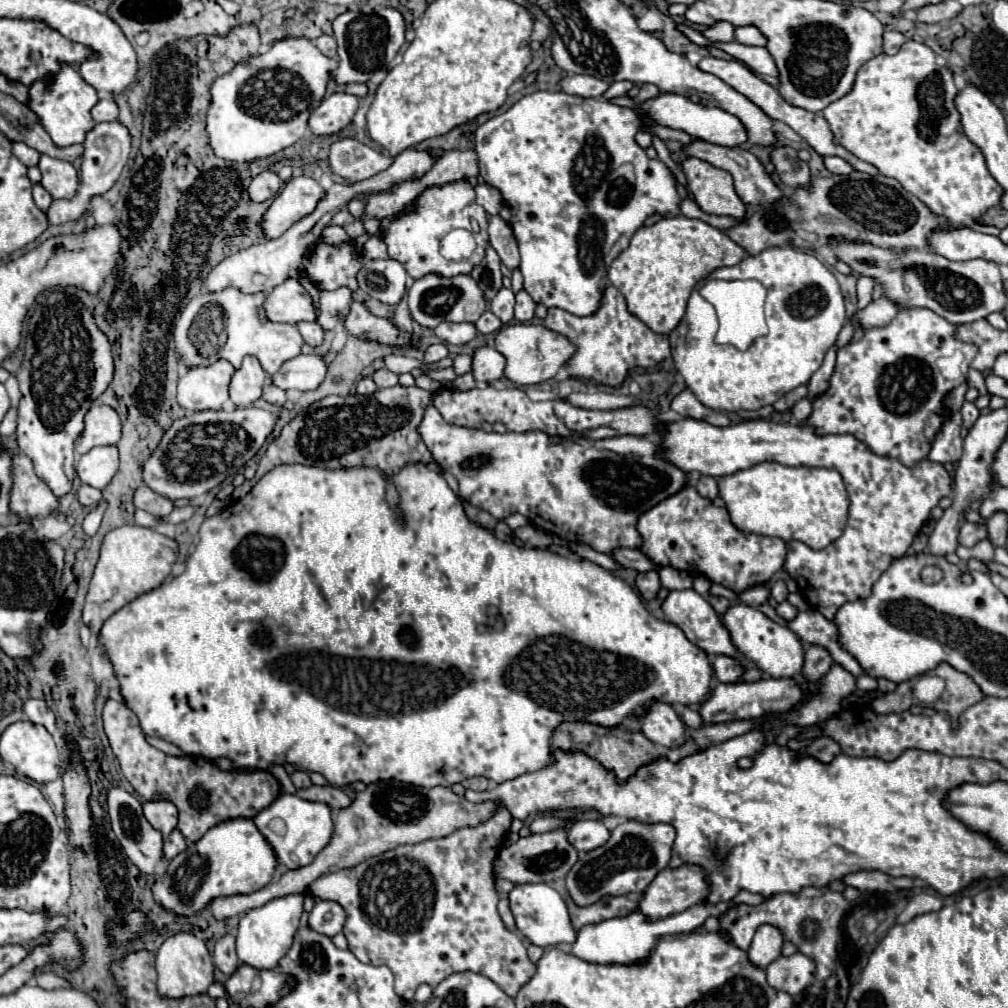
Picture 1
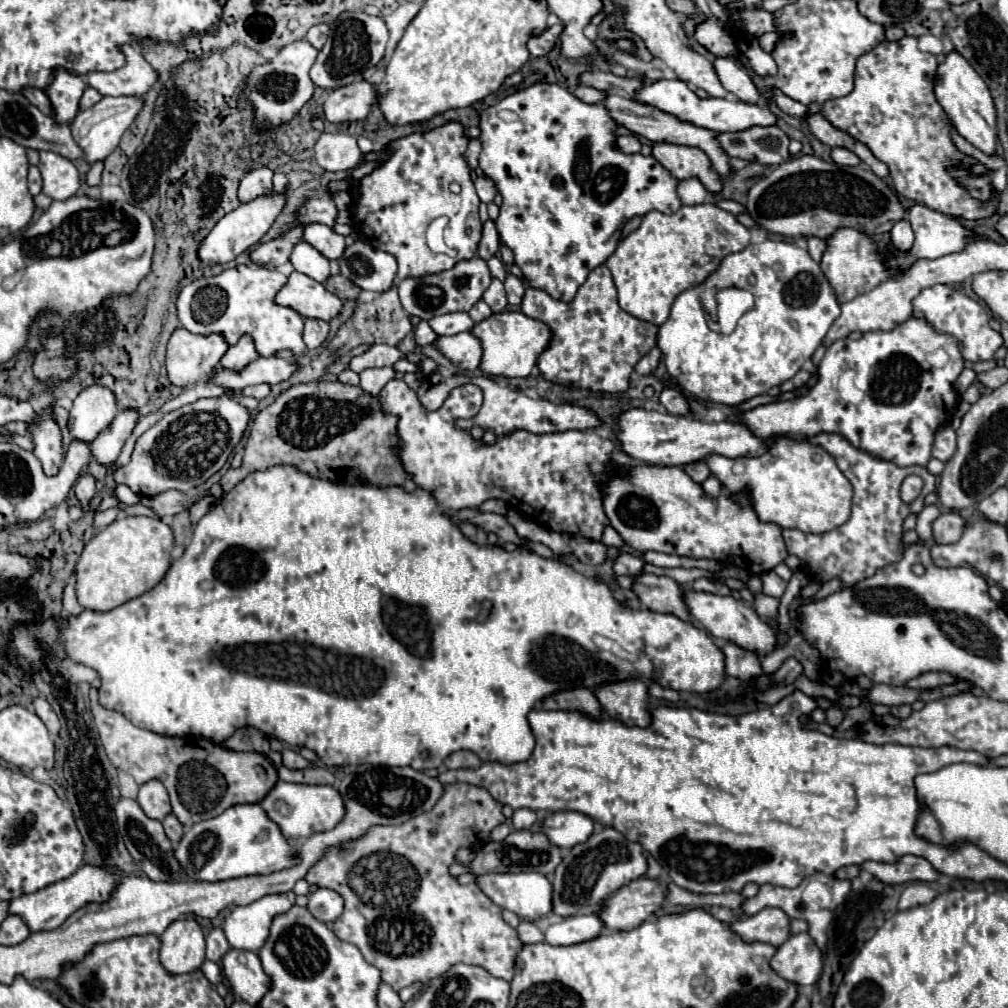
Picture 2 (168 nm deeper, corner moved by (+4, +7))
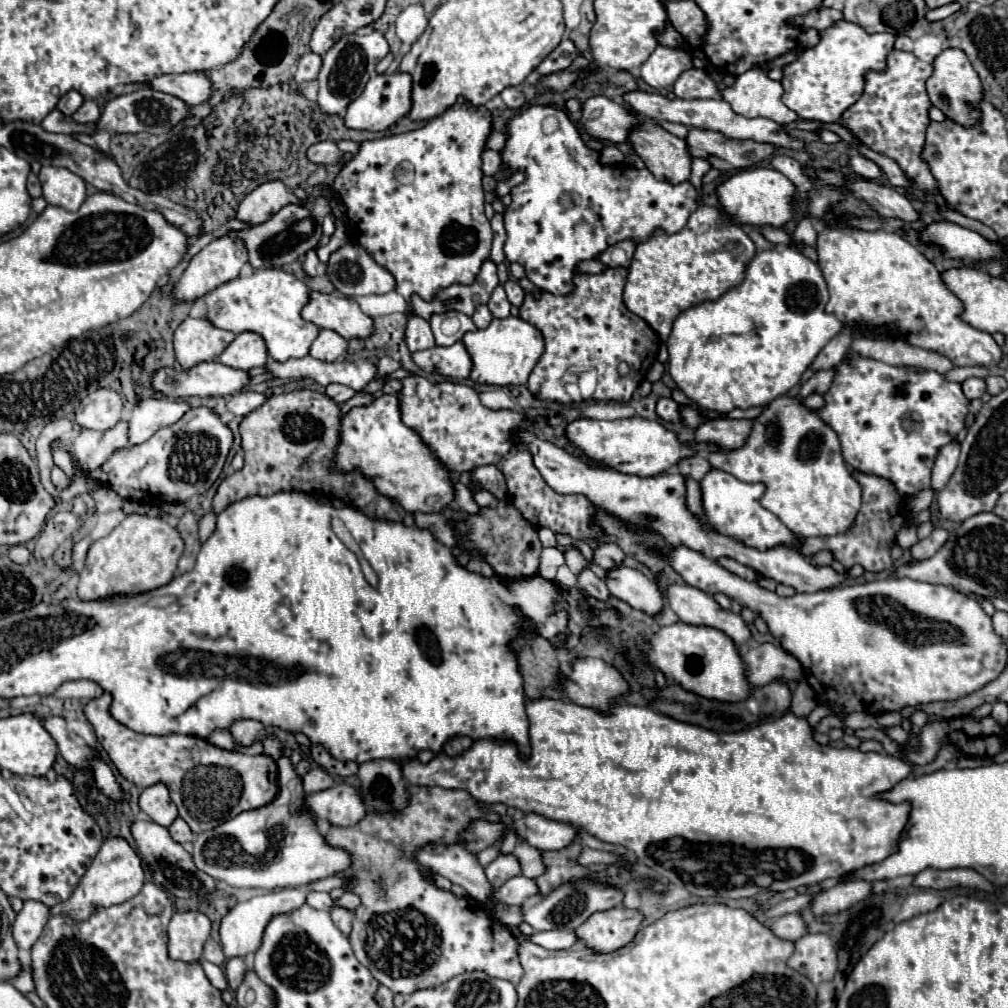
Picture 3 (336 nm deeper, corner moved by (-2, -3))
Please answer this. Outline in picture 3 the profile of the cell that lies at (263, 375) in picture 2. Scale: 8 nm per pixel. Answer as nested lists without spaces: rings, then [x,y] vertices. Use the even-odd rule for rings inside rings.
[[[203,361],[189,369],[181,367],[161,367],[151,375],[151,387],[157,393],[163,393],[165,397],[173,399],[187,399],[187,397],[227,397],[233,393],[239,393],[249,383],[249,375],[239,369],[231,369],[219,361]]]

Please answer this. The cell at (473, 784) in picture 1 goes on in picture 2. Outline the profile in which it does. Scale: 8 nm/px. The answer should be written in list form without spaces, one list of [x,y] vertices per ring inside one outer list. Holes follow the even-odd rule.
[[[457,751],[447,757],[445,767],[447,769],[477,769],[481,765],[479,757],[471,751]]]

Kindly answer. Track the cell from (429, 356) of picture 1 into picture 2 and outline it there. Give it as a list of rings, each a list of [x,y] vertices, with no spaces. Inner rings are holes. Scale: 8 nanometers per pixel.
[[[419,321],[419,325],[415,327],[415,343],[419,347],[427,347],[427,345],[433,345],[435,341],[437,341],[435,331],[427,325],[427,321]]]

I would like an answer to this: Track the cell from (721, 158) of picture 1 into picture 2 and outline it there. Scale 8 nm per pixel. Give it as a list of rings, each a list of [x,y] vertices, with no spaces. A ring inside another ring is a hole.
[[[609,95],[605,101],[605,107],[609,109],[609,115],[613,115],[613,119],[617,121],[617,125],[627,127],[629,131],[633,131],[635,135],[643,135],[653,143],[675,143],[675,145],[687,145],[687,147],[697,147],[703,153],[707,153],[707,157],[711,159],[715,171],[721,177],[729,177],[733,173],[729,161],[731,157],[723,151],[717,135],[713,131],[705,131],[703,127],[693,127],[691,123],[681,123],[679,119],[673,119],[673,115],[665,115],[663,111],[653,111],[653,107],[641,107],[641,103],[633,103],[633,99],[625,99],[619,95]]]

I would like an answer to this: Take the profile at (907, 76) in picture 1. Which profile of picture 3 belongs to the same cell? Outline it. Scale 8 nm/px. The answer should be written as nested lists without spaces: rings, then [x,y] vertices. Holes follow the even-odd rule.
[[[891,51],[887,57],[887,69],[883,73],[867,73],[863,97],[841,117],[841,125],[845,125],[863,145],[895,159],[921,191],[937,189],[931,171],[919,161],[919,149],[923,149],[923,137],[931,121],[931,101],[925,91],[925,81],[931,75],[931,69],[931,63],[921,61],[913,53]]]

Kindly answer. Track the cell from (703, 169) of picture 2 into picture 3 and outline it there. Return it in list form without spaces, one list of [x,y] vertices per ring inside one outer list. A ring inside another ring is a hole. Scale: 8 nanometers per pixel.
[[[629,109],[639,123],[629,131],[627,143],[633,147],[633,151],[645,161],[645,167],[661,181],[669,181],[669,183],[683,183],[691,177],[691,155],[687,151],[687,145],[683,139],[671,135],[669,131],[665,131],[661,125],[657,125],[655,121],[635,113],[633,109]]]

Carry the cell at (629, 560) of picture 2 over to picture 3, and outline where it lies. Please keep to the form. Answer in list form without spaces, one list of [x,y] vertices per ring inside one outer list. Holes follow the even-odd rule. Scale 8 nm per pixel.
[[[601,543],[593,549],[593,559],[603,569],[615,569],[617,565],[623,565],[625,553],[615,543]]]

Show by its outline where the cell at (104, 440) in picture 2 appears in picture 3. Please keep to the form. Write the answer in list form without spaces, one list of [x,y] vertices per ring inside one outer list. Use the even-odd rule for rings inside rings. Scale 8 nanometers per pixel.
[[[143,399],[135,405],[129,419],[129,443],[139,445],[147,441],[155,431],[173,425],[187,413],[191,405],[187,401],[171,399]]]

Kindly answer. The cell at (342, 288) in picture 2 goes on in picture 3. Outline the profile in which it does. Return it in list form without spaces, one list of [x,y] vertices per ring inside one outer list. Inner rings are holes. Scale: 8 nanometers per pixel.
[[[317,275],[317,277],[305,277],[307,281],[307,287],[311,291],[321,291],[321,293],[331,293],[333,291],[333,285],[327,281],[325,275]]]

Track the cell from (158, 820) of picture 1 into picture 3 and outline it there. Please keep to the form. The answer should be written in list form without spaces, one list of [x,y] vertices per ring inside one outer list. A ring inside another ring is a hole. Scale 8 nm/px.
[[[163,783],[145,787],[139,797],[139,807],[159,825],[169,827],[177,817],[177,807],[169,797],[169,789]]]

